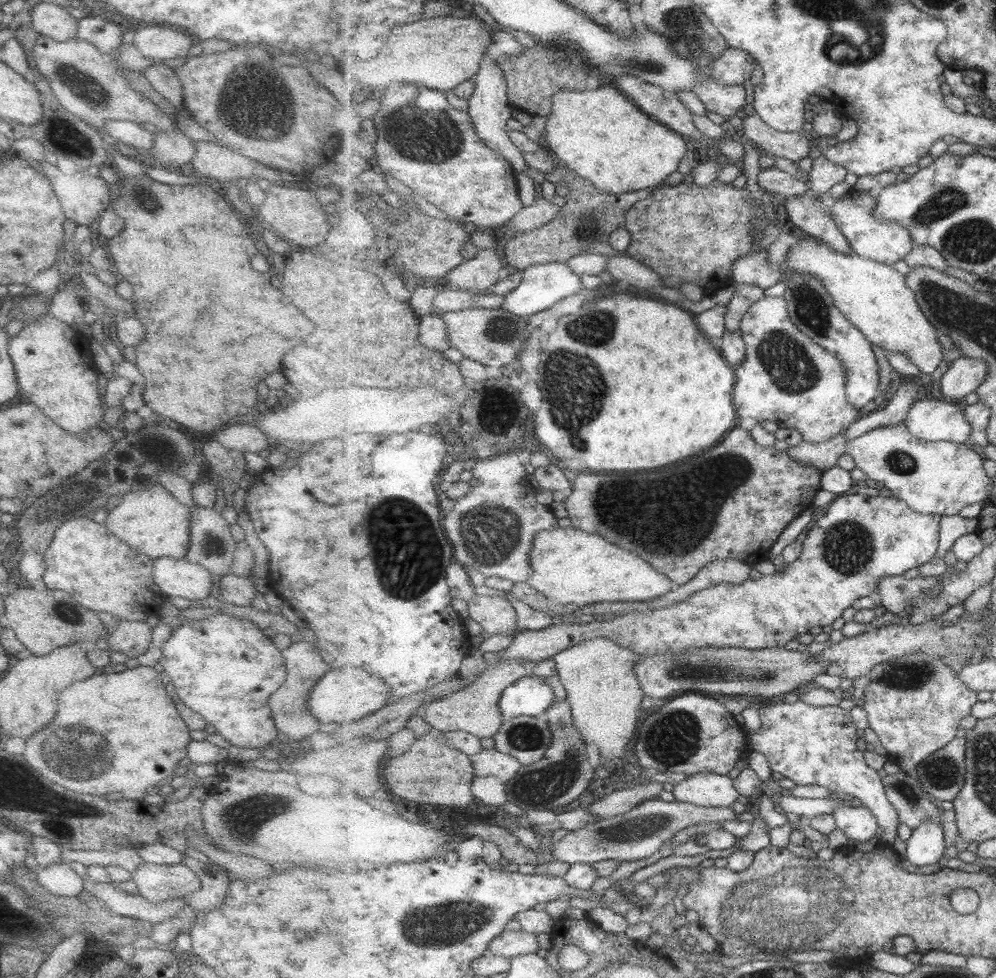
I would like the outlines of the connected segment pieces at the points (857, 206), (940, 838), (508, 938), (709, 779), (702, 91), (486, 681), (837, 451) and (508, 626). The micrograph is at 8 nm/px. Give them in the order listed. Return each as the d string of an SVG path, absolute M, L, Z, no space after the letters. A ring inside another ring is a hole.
M853 188L832 204L833 218L840 230L850 242L853 252L866 256L871 260L893 266L899 260L905 260L915 245L911 233L897 223L887 223L875 217L874 208L878 203L876 195L871 191L855 191ZM853 193L859 193L859 200L850 200Z
M925 819L925 822L912 832L906 845L906 859L914 866L937 864L947 848L945 830L941 823Z
M522 929L519 931L503 931L497 939L490 942L488 950L497 956L514 959L521 955L537 952L539 942L537 942L536 934L531 934Z
M711 771L688 775L687 780L675 787L673 795L677 801L700 807L730 807L743 800L733 778Z
M705 80L695 88L697 97L705 104L707 111L721 114L727 121L738 110L743 110L747 104L747 92L742 84L737 86L723 86L715 80Z
M523 659L495 661L483 670L471 684L427 705L422 710L423 719L430 724L432 729L445 733L467 731L479 738L492 738L500 731L505 721L498 704L502 699L502 692L524 676L531 674L533 665L533 662Z
M841 432L827 442L807 442L803 439L800 444L788 448L787 451L800 464L814 466L824 473L838 465L846 451L846 444L846 432Z
M475 596L469 602L471 618L484 630L484 634L517 634L518 612L509 600L501 596Z

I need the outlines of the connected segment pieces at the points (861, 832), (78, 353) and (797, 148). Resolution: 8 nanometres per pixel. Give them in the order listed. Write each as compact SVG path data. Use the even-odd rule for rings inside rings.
M849 800L834 808L832 815L836 818L838 830L847 838L857 842L867 842L877 836L880 824L875 813L863 805L850 806Z
M48 313L43 318L24 325L18 334L9 339L7 352L15 369L19 392L23 392L28 402L37 406L59 428L80 436L101 422L104 410L99 400L97 371L90 360L89 336L85 330L77 331Z
M758 115L746 117L742 129L746 138L761 153L789 159L795 164L813 153L809 146L809 137L804 132L790 133L775 130Z

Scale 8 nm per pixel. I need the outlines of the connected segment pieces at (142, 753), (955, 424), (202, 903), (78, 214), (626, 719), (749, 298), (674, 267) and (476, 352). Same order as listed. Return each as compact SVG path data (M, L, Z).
M149 664L109 674L93 674L70 684L59 693L53 720L24 740L24 759L41 776L67 790L93 796L118 792L125 800L142 802L147 788L171 776L177 762L186 756L186 746L191 740L187 725L177 713L175 699L165 691L164 685L159 673Z
M928 397L910 407L904 423L913 436L929 442L949 441L970 446L971 423L955 402Z
M183 855L181 860L187 869L200 880L199 890L195 890L186 897L187 903L195 912L207 912L213 908L219 908L223 904L228 884L229 873L211 862L199 862Z
M44 161L38 166L43 166L62 213L76 225L89 227L100 216L100 212L109 206L109 187L102 178L89 176L85 172L65 176L55 164Z
M603 636L585 640L552 657L577 728L588 744L597 746L600 754L607 757L607 762L619 762L619 758L625 756L625 748L631 742L643 713L641 702L646 692L640 687L635 670L643 657Z
M740 284L728 303L726 327L729 331L739 331L743 317L765 295L764 288L750 284Z
M688 171L678 185L664 183L658 187L649 198L637 202L629 209L626 220L626 230L632 234L633 242L627 254L642 262L645 266L662 275L667 287L679 290L681 282L691 282L705 286L717 280L717 288L731 286L733 264L735 260L755 251L758 232L751 226L751 220L763 216L764 210L758 208L754 197L747 189L735 188L733 184L725 184L716 180L709 186L699 186L691 179Z
M471 307L459 312L443 312L441 315L449 335L452 348L460 351L463 356L484 364L485 366L501 367L511 364L513 360L519 362L519 350L523 342L529 338L531 327L528 317L521 318L507 312L504 308Z

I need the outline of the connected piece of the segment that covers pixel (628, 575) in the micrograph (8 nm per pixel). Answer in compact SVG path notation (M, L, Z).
M573 526L553 532L538 532L531 549L533 574L527 584L543 593L555 606L601 604L605 602L644 602L663 597L675 589L667 575L633 552L609 544L605 538L587 534Z

